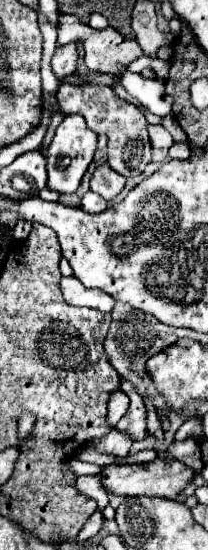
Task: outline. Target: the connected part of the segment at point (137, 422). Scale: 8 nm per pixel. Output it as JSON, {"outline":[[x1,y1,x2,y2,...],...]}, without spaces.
{"outline":[[121,379,121,391,125,391,131,399,129,411,121,417,121,421,115,425,119,431,127,431,135,441,143,439,145,435,145,405,141,401,141,397,135,393,133,385,129,385,129,381]]}

